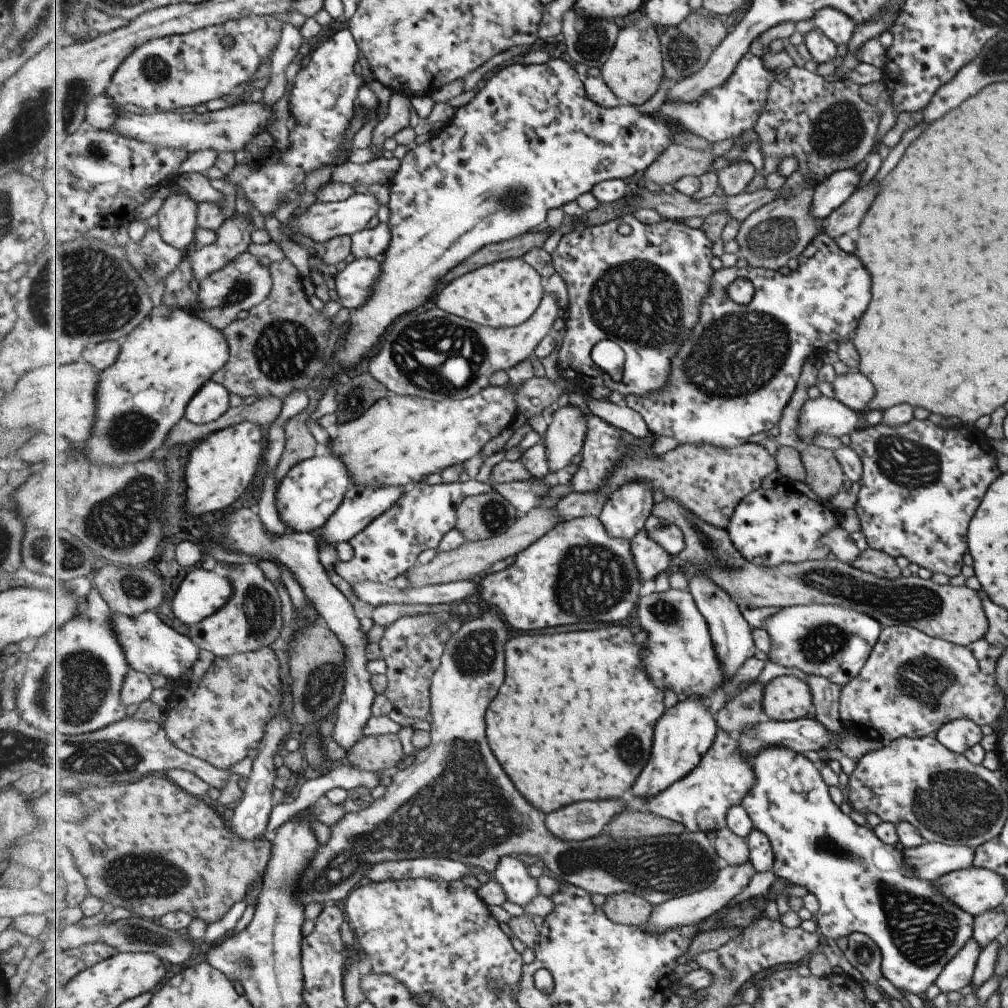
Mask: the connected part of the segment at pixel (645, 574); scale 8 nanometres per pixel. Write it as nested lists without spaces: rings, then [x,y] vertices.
[[[643,529],[632,540],[632,549],[642,583],[656,578],[671,566],[671,553]]]

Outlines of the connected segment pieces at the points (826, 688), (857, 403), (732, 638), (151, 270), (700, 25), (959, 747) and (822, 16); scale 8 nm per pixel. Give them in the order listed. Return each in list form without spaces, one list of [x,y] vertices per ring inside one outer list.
[[[809,675],[807,682],[813,693],[814,718],[823,724],[827,730],[834,733],[841,728],[838,698],[842,687],[819,675]]]
[[[849,370],[843,376],[836,375],[830,385],[835,400],[856,413],[862,411],[876,394],[872,382],[859,371]]]
[[[696,572],[690,579],[690,591],[697,606],[708,620],[716,651],[726,672],[726,680],[729,680],[735,676],[735,672],[740,669],[740,666],[743,666],[757,652],[757,646],[753,642],[754,628],[745,620],[743,607],[739,606],[738,602],[727,591],[719,588],[709,575]]]
[[[147,226],[142,242],[126,245],[128,261],[141,273],[151,289],[155,284],[164,282],[168,276],[181,264],[186,255],[185,251],[165,242],[158,228]]]
[[[701,9],[693,10],[679,26],[666,27],[656,24],[663,48],[665,77],[678,83],[705,68],[716,48],[723,42],[723,38],[727,38],[723,23],[724,20],[717,19]]]
[[[955,719],[940,726],[933,736],[948,751],[963,754],[968,748],[977,745],[983,735],[972,720]]]
[[[823,7],[813,15],[813,24],[821,34],[837,44],[847,44],[856,28],[854,20],[840,10]]]

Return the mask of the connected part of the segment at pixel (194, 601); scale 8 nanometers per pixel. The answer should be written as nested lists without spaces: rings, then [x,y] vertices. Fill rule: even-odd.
[[[202,566],[189,571],[172,600],[172,612],[192,627],[223,608],[233,596],[231,581],[219,570],[208,571]]]

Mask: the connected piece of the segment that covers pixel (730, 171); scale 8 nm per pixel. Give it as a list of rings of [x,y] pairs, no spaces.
[[[743,159],[715,172],[718,176],[718,186],[724,191],[723,196],[734,197],[745,192],[745,188],[755,178],[755,168],[751,161]]]

